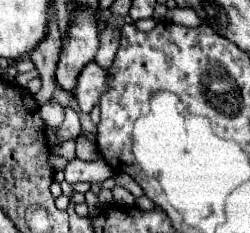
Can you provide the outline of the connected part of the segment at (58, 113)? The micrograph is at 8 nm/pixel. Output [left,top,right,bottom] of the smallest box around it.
[39,99,64,126]

